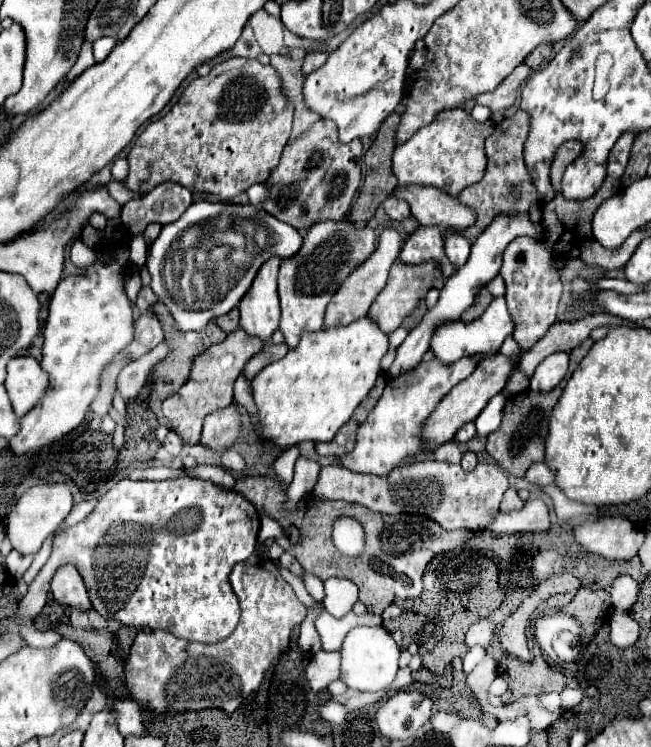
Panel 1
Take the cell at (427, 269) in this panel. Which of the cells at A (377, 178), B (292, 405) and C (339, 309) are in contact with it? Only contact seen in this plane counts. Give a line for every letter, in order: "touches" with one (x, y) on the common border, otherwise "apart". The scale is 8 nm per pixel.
A: apart
B: touches (378, 324)
C: touches (383, 287)

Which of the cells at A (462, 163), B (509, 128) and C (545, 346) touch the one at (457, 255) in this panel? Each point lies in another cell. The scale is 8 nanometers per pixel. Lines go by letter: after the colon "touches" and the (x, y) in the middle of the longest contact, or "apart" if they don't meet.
A: apart
B: touches (460, 235)
C: apart

